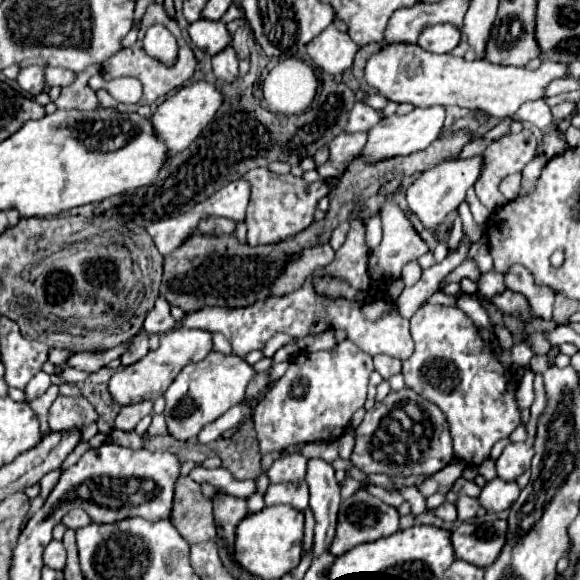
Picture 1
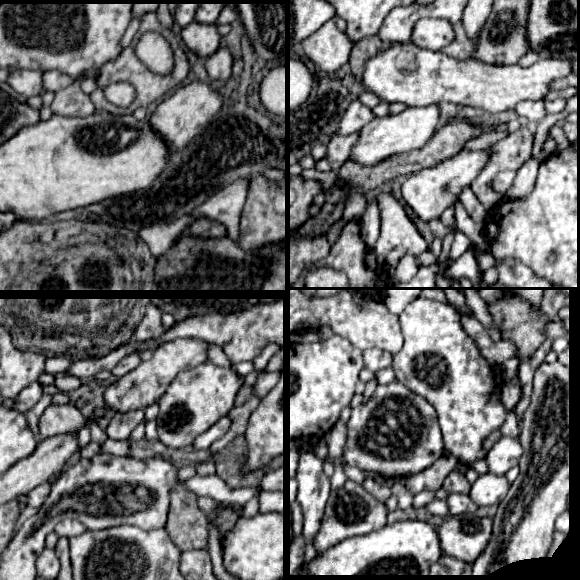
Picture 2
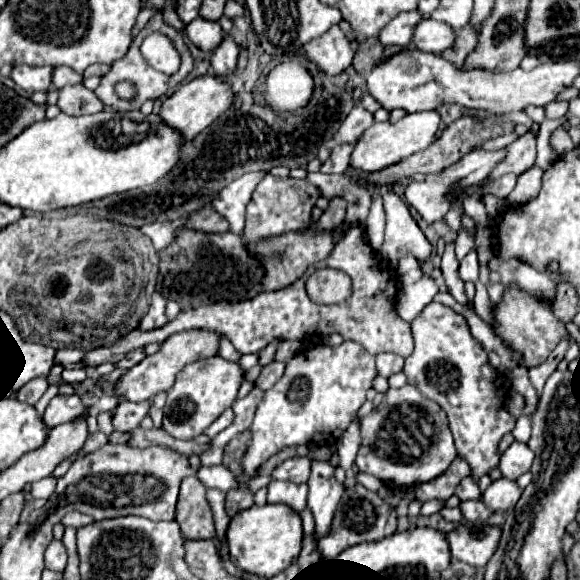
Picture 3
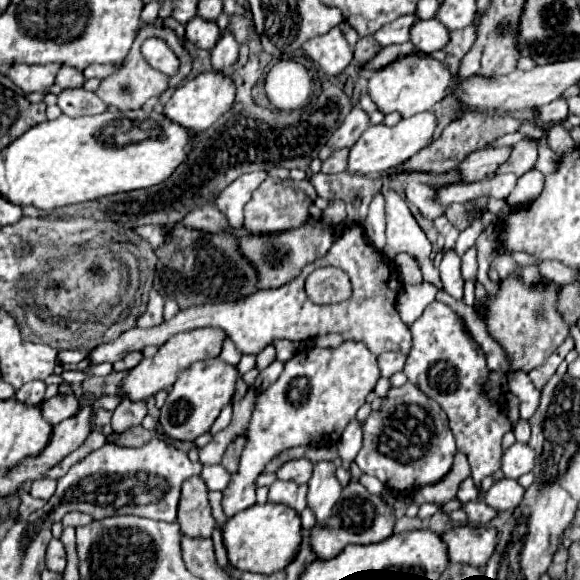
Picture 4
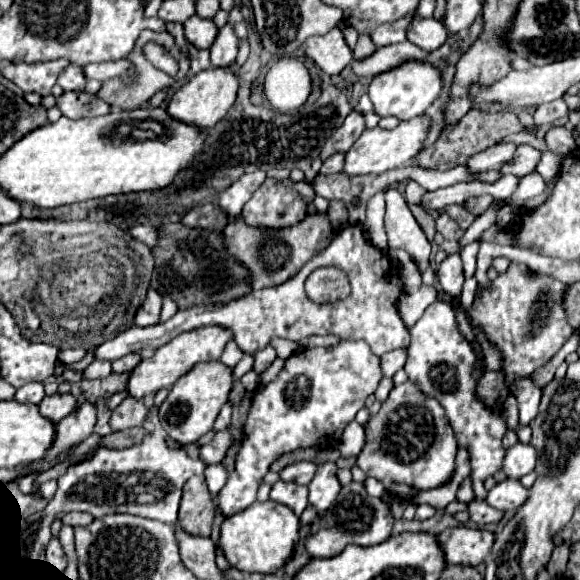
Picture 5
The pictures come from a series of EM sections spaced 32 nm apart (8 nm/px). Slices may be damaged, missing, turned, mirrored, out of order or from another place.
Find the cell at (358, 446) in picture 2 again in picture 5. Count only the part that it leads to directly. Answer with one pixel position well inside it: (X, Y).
(410, 446)

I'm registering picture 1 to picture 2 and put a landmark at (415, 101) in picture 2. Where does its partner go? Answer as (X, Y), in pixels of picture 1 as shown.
(419, 104)

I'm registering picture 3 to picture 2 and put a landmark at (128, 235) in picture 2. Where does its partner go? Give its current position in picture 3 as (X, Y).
(134, 231)

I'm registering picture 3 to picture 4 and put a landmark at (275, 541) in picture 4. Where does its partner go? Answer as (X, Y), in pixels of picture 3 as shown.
(275, 541)

